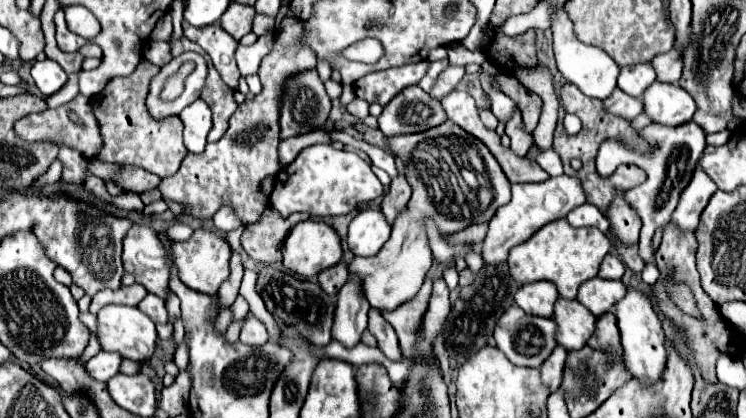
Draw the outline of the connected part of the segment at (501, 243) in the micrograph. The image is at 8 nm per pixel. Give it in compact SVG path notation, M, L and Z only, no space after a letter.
M561 174L557 178L547 178L545 182L537 184L513 184L511 192L513 198L505 206L501 206L489 222L489 232L483 240L483 252L481 252L485 262L505 262L513 246L529 240L535 234L535 230L543 228L553 220L565 218L569 210L585 202L585 192L581 188L579 178L567 174Z

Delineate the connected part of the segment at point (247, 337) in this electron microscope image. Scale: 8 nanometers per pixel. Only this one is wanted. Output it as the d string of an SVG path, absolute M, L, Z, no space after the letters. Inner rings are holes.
M253 312L247 314L245 324L241 328L241 338L239 340L243 344L247 344L247 346L263 346L269 340L269 334L265 330L265 324L261 320L257 320Z

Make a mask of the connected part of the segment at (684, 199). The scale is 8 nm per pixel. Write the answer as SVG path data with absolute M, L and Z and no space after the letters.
M697 166L693 180L679 198L679 204L671 216L671 224L675 224L681 232L695 232L699 226L701 212L705 210L715 190L717 190L715 182Z

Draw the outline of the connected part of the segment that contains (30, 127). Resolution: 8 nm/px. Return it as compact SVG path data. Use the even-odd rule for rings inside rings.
M77 96L73 98L69 104L65 106L59 106L55 110L45 110L45 112L39 112L39 114L29 114L25 118L21 118L17 124L15 124L15 132L23 138L23 140L51 140L55 144L61 144L61 142L69 142L69 146L81 150L81 154L85 158L93 158L97 154L97 150L101 148L101 134L97 130L97 120L93 118L93 112L89 110L89 100L85 96ZM69 112L75 112L81 120L81 124L73 122L69 118Z

